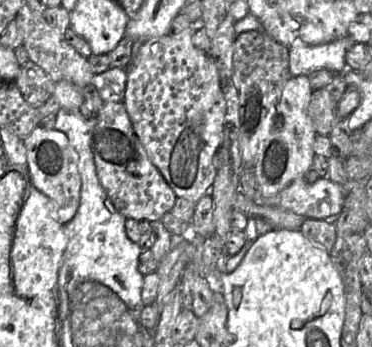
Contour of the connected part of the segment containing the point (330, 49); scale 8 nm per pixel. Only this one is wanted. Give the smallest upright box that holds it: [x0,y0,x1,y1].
[288,36,356,76]

